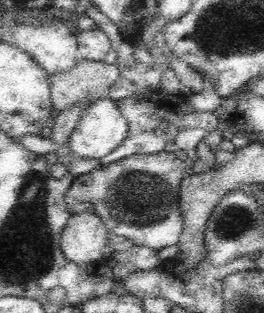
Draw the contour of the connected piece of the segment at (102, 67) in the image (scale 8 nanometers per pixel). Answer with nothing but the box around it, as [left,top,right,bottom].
[49,57,119,111]

